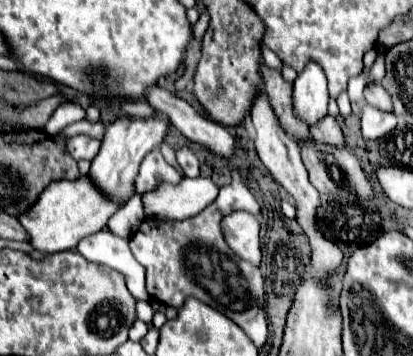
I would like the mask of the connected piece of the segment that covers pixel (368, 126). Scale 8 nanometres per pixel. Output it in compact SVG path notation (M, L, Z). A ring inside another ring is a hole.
M365 105L361 111L361 131L367 139L381 139L397 127L397 117L393 113L379 111L371 105Z

